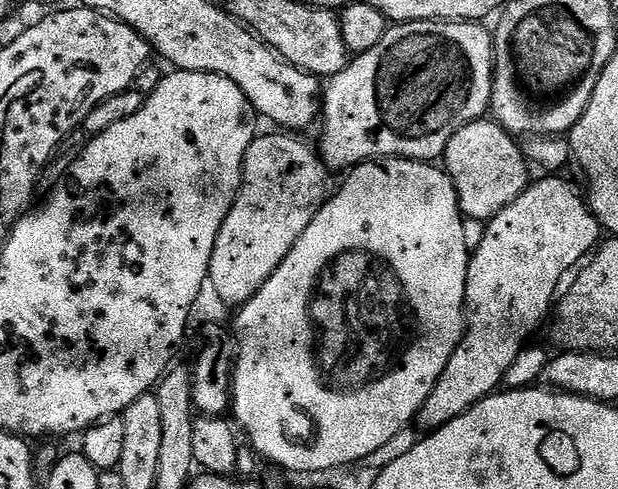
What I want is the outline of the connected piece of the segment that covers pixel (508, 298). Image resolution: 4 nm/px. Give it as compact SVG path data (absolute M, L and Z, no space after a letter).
M551 174L543 178L547 180L539 180L536 184L535 181L528 183L527 189L515 201L486 221L484 228L487 229L484 230L479 245L476 248L474 245L467 267L463 337L453 358L449 358L449 366L445 366L433 394L429 394L425 406L419 411L417 424L420 429L434 430L453 422L453 418L465 414L465 410L492 395L503 384L509 366L513 366L528 343L527 332L533 331L546 318L550 308L552 311L553 301L556 299L555 287L558 286L559 279L570 268L578 269L584 257L600 243L601 225L595 219L588 201L575 193L573 185L566 184L559 178L558 175Z

